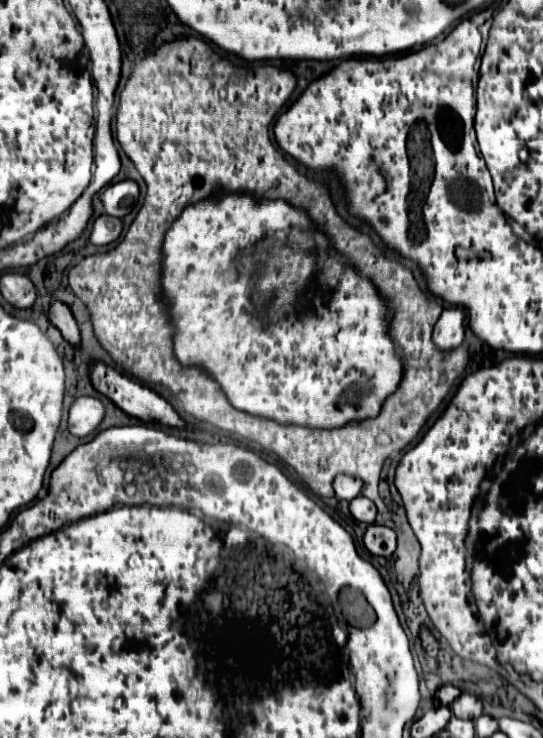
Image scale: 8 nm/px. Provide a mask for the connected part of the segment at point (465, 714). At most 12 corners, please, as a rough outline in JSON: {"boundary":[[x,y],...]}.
{"boundary":[[462,694],[452,704],[458,718],[476,720],[482,702],[474,694]]}

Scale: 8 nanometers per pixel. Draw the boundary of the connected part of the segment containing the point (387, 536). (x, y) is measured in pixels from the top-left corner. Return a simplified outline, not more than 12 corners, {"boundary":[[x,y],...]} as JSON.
{"boundary":[[372,524],[364,546],[376,556],[388,558],[396,550],[396,534]]}

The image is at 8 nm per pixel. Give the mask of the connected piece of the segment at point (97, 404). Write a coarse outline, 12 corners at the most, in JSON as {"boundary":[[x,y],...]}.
{"boundary":[[76,398],[68,430],[90,436],[104,420],[98,398]]}

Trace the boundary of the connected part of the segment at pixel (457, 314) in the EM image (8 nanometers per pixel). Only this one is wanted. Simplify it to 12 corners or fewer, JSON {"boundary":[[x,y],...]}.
{"boundary":[[446,308],[434,326],[440,350],[464,342],[464,310]]}

